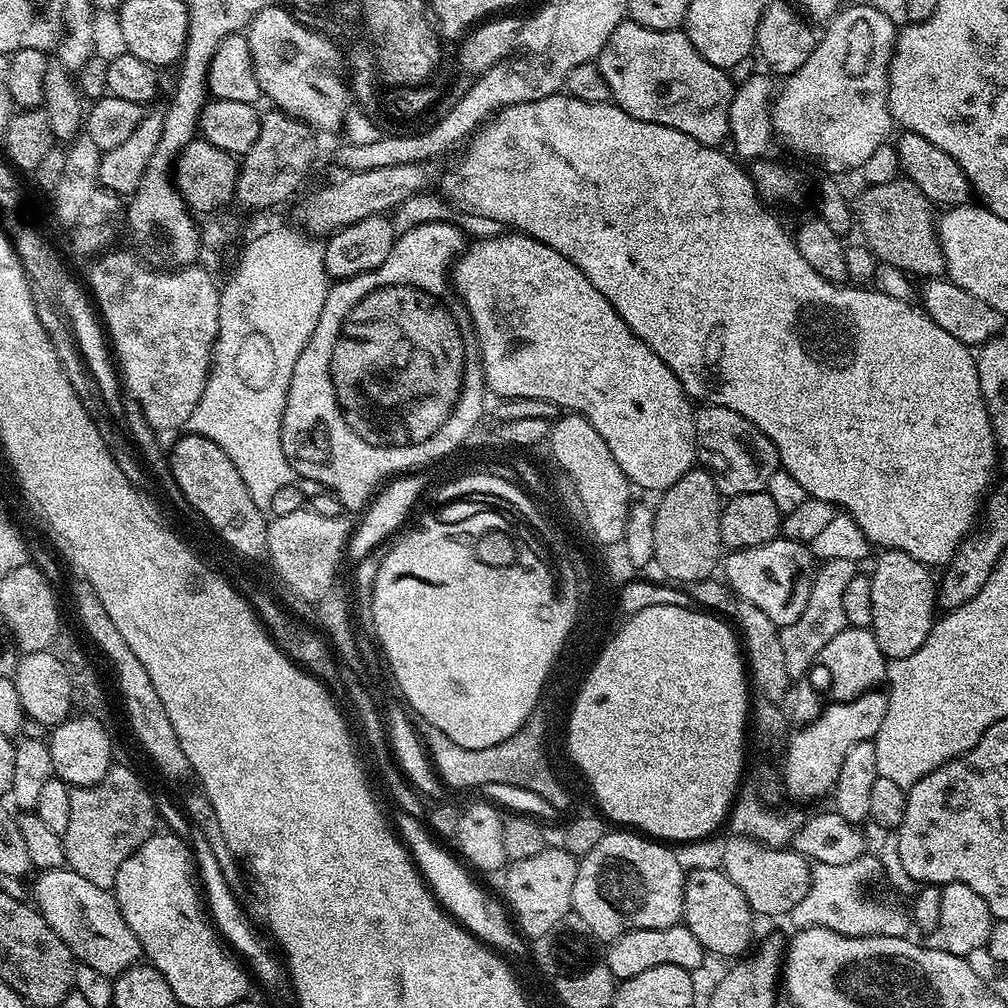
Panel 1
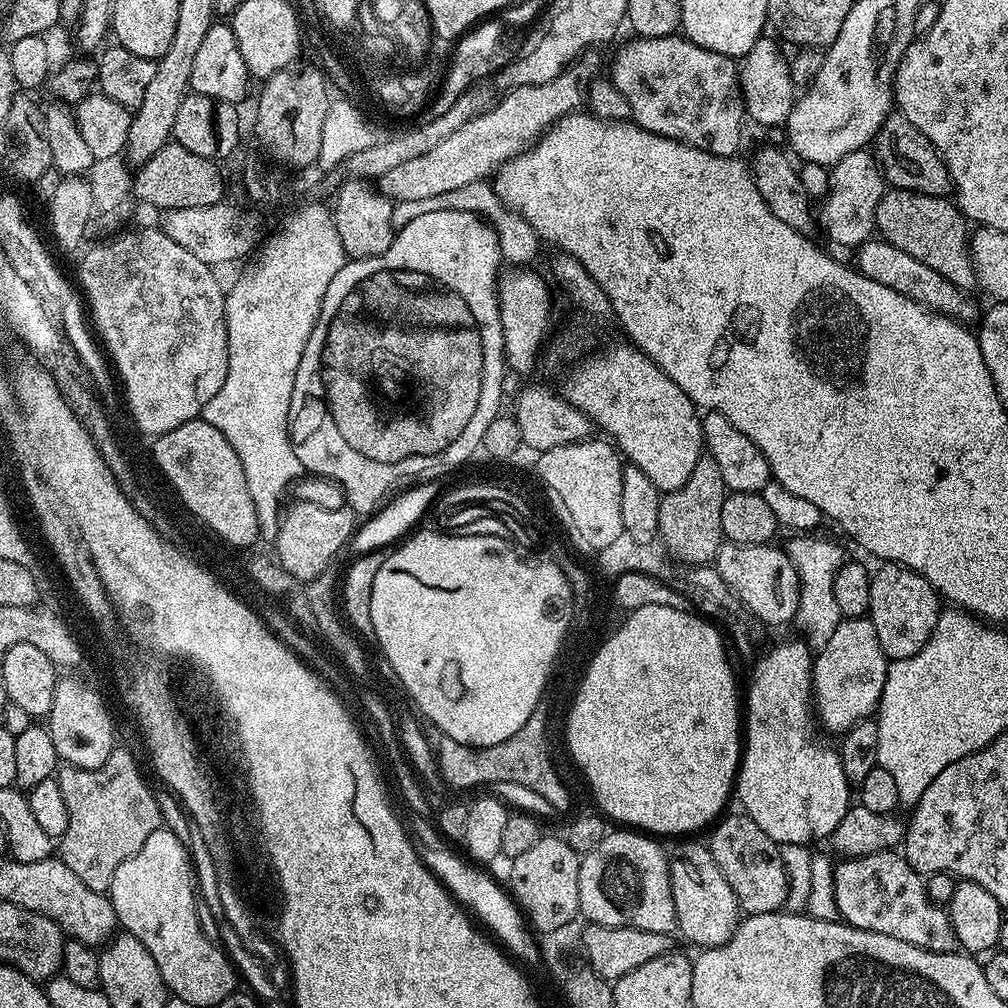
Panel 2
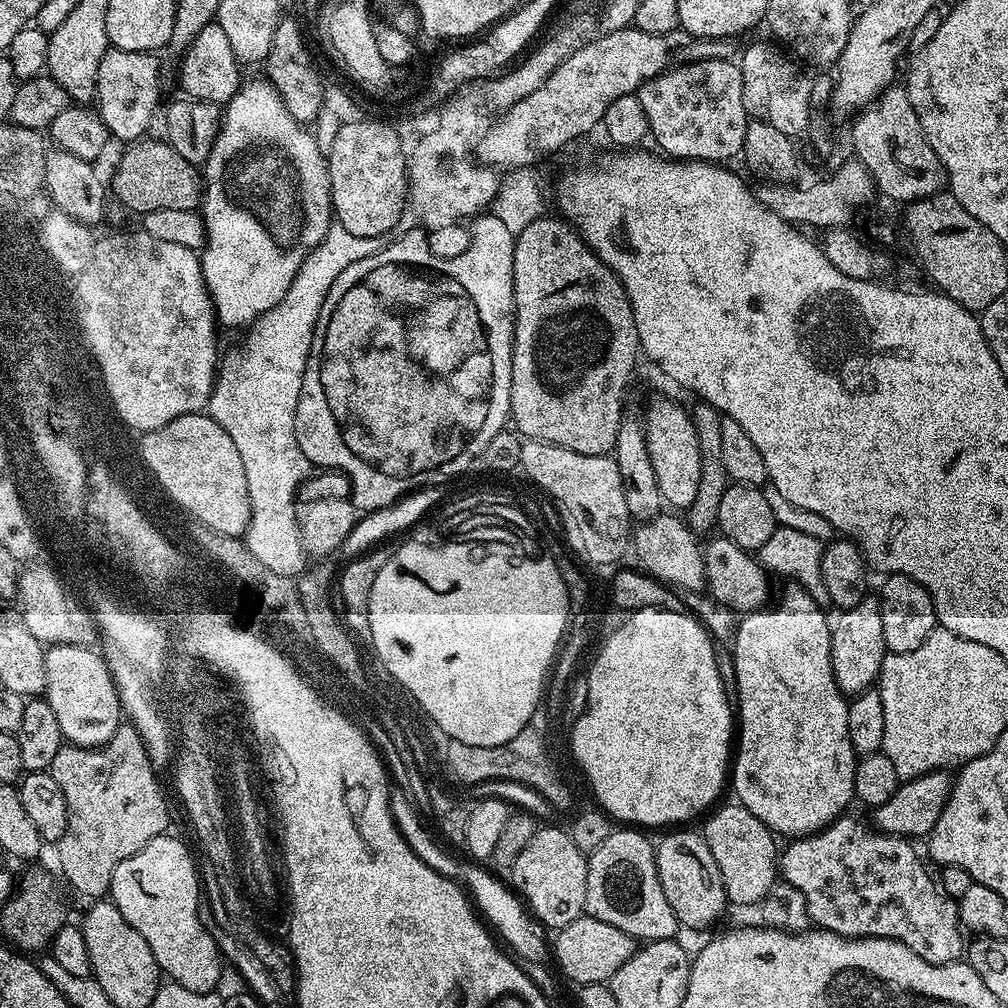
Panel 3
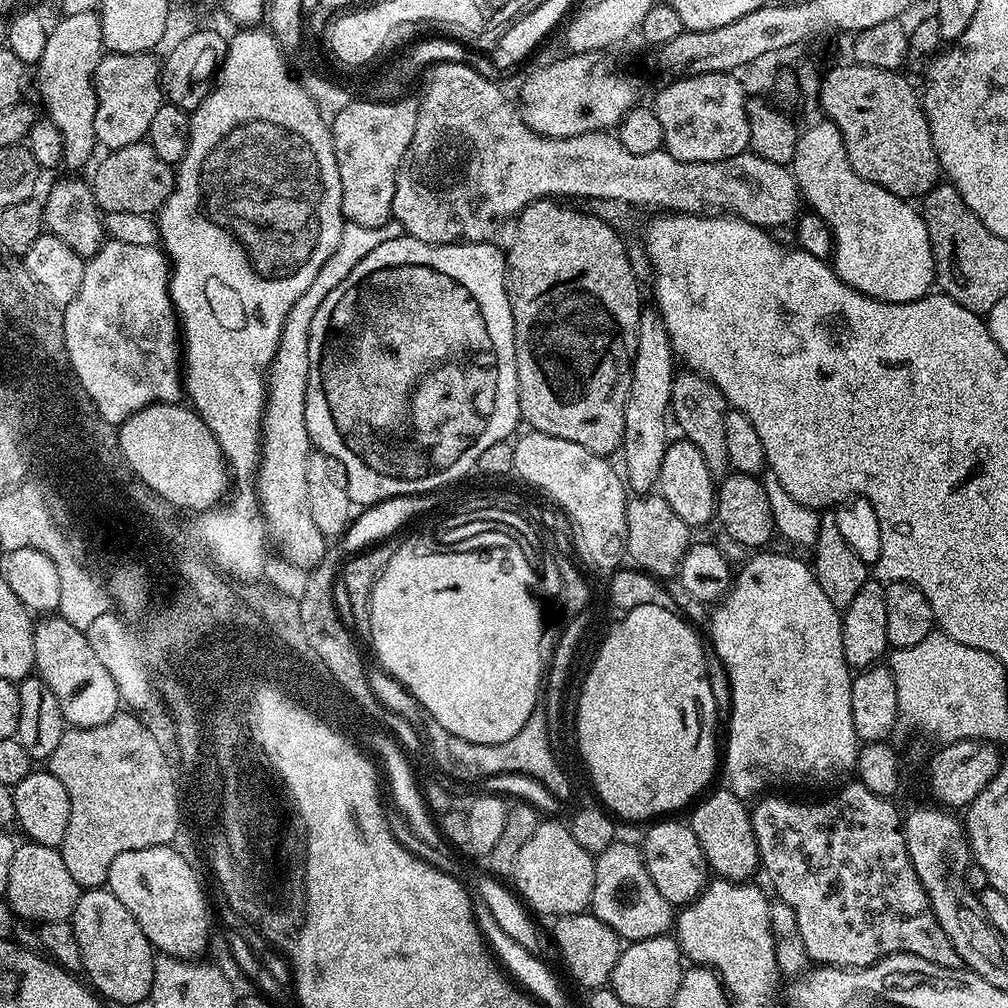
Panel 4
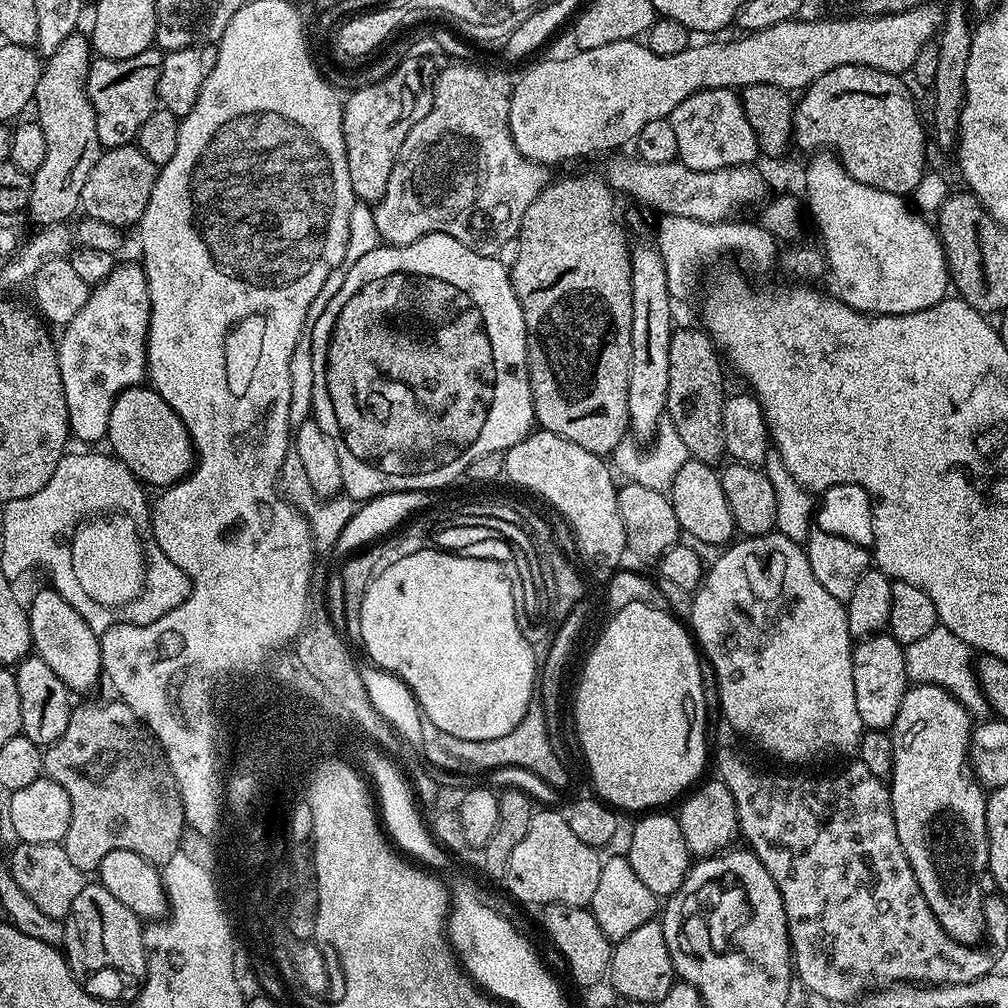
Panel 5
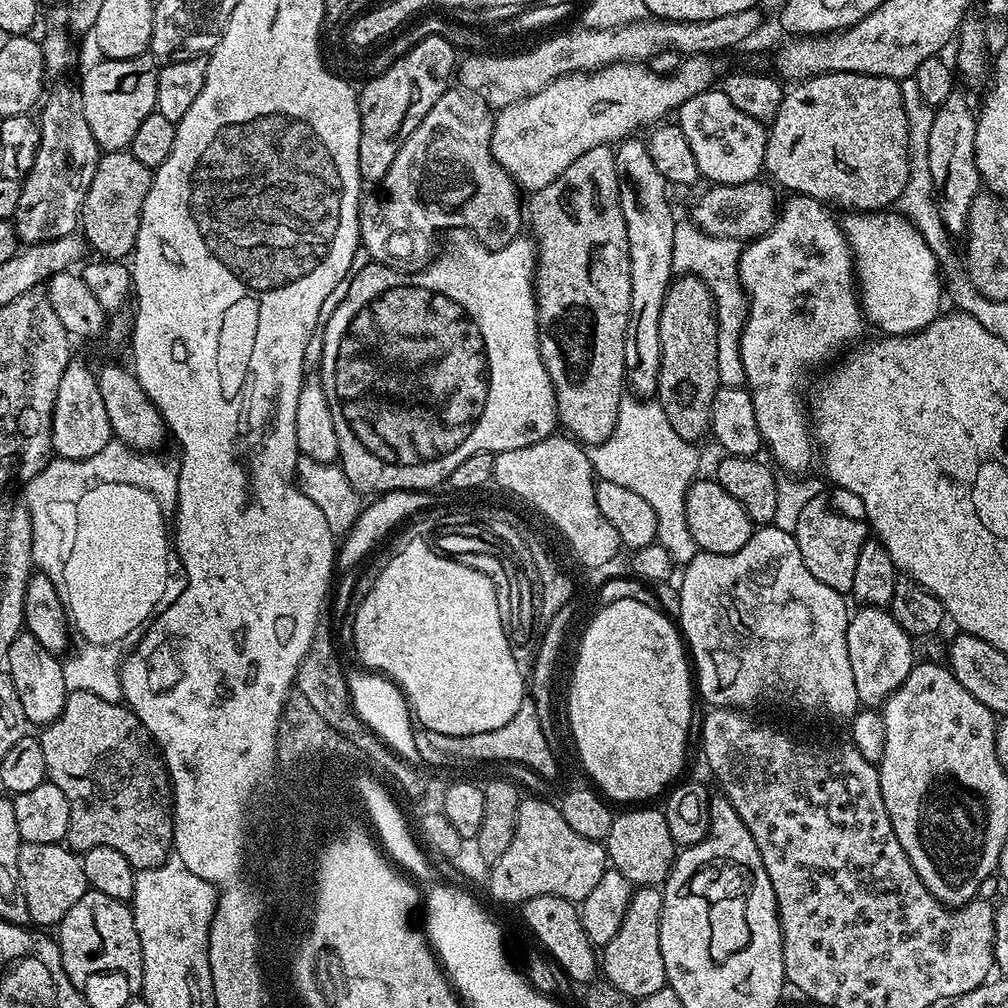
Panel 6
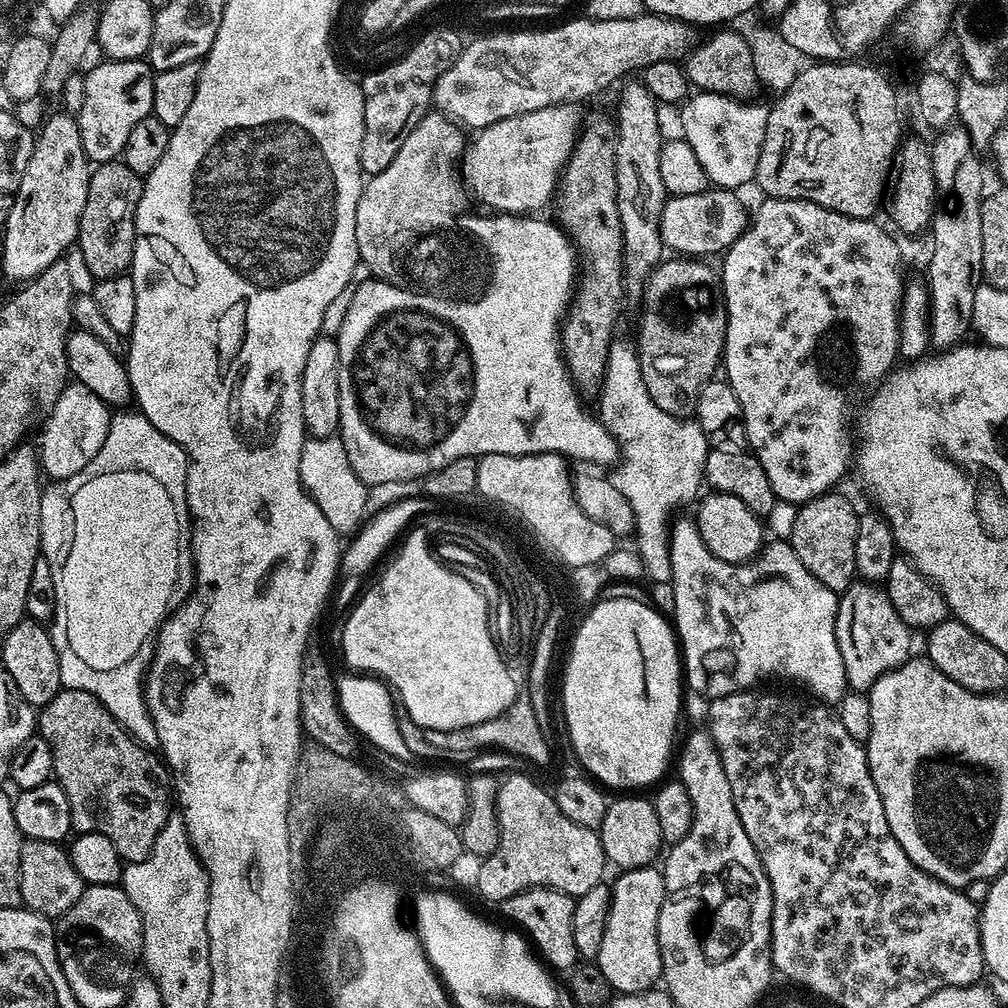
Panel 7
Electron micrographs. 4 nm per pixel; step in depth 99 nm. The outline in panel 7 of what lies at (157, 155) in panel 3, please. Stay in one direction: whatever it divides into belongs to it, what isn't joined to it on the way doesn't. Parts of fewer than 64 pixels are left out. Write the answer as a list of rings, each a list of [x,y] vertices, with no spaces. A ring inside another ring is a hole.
[[[120,160],[97,164],[92,169],[86,206],[80,215],[78,249],[84,268],[93,281],[125,275],[131,269],[136,241],[136,211],[142,198],[144,180]]]

